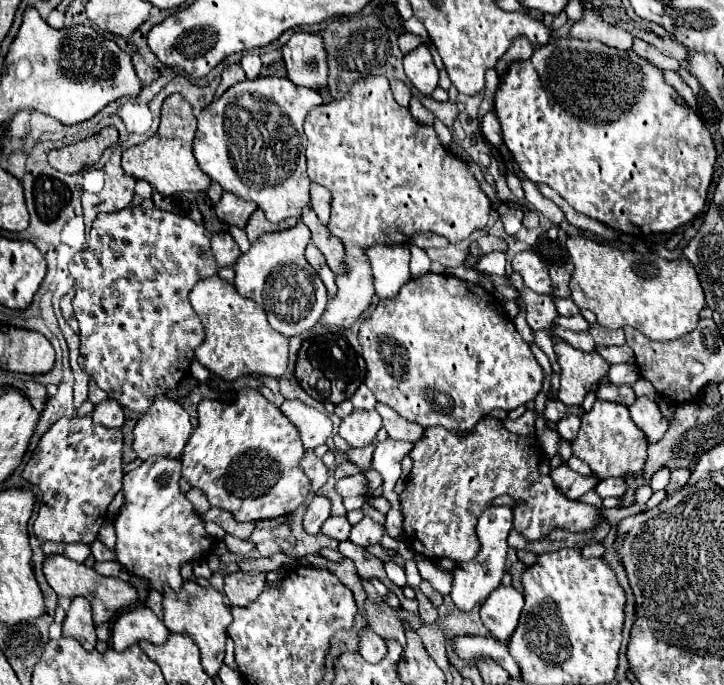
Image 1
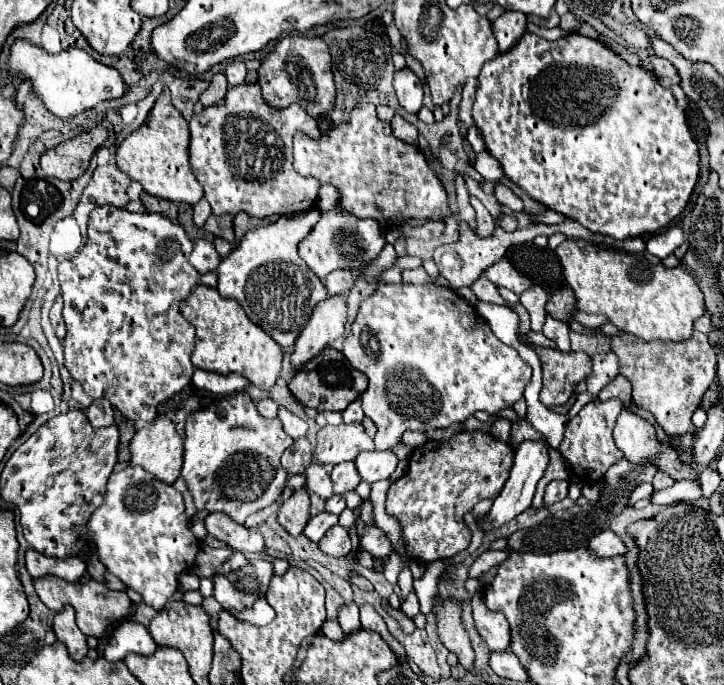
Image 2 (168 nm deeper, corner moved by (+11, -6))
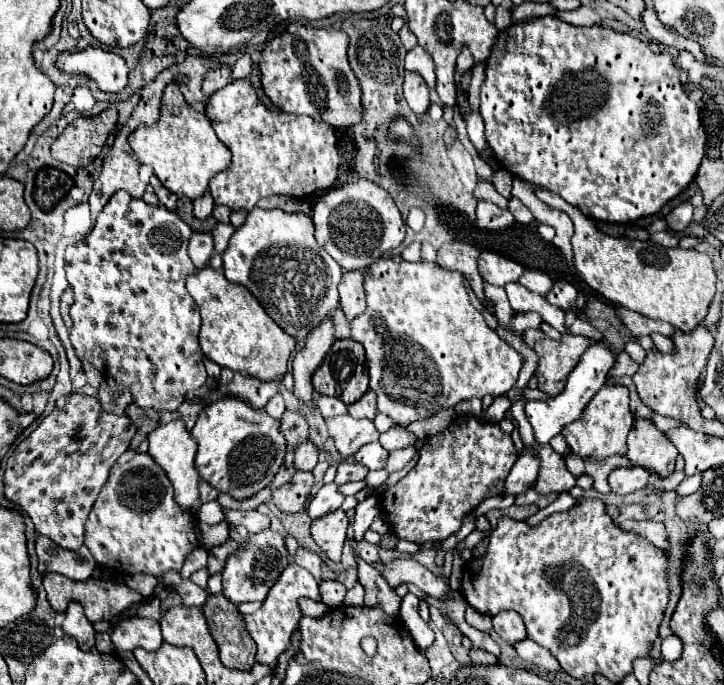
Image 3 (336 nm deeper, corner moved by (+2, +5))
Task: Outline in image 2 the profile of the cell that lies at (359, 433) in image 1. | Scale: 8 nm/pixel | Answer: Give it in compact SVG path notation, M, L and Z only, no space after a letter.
M341 423L337 427L327 425L317 433L317 447L313 457L321 465L337 465L353 461L361 451L373 451L375 443L365 433L363 423Z

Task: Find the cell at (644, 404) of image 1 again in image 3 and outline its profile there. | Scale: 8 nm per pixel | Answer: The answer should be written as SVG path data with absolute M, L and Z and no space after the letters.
M636 418L634 428L628 434L626 458L632 466L640 466L646 472L654 472L658 478L668 478L674 470L678 450L662 436L662 432L644 418Z

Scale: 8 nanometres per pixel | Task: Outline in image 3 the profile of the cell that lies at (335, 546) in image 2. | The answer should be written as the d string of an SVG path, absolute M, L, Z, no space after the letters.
M340 508L336 512L330 512L326 516L320 516L312 520L310 524L310 534L314 542L322 548L322 552L328 556L332 562L340 562L342 546L346 540L346 528L348 528L348 518L346 512Z

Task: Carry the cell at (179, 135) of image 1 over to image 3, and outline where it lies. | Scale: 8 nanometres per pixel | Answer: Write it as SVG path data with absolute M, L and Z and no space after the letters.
M170 84L162 100L162 116L154 126L138 128L128 136L128 142L142 164L154 168L158 180L174 194L200 198L212 176L230 166L230 150L214 134L210 120L186 104L176 84Z

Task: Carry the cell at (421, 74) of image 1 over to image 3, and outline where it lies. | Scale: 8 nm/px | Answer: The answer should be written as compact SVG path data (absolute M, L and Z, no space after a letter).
M406 72L404 98L416 114L424 114L428 110L430 98L428 98L428 88L426 88L426 82L422 80L422 76L414 76L414 72Z

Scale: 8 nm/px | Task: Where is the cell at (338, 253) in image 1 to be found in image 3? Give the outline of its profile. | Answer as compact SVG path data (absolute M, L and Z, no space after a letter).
M358 270L344 272L342 282L338 284L338 290L340 290L340 308L346 316L346 320L350 322L358 314L362 314L366 308L364 288L362 288L362 272L358 272Z

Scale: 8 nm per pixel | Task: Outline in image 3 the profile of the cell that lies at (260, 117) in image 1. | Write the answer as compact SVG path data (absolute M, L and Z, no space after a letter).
M234 80L214 92L206 116L216 136L230 148L232 164L210 180L216 204L234 210L252 210L260 198L284 194L308 198L316 190L330 190L338 182L336 134L328 124L314 124L310 116L290 116L268 110L248 80Z

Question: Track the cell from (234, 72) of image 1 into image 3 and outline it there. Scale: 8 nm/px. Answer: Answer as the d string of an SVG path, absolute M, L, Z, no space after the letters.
M222 66L222 68L216 68L216 70L208 70L206 78L202 82L202 92L206 96L212 96L216 90L226 86L228 82L230 82L230 68L228 66Z

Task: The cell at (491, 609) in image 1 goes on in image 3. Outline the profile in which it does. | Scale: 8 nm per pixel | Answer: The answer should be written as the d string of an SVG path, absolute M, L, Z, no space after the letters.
M500 612L498 616L492 618L492 624L494 624L496 634L510 644L522 642L526 638L526 628L524 628L522 616L518 616L516 612Z

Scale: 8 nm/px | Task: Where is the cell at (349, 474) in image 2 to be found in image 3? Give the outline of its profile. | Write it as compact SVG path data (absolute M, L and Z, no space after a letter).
M348 460L348 462L342 462L342 464L338 466L338 472L336 472L336 480L334 480L334 482L336 482L338 486L342 486L342 484L346 484L346 482L364 480L366 474L368 474L368 470L366 470L364 466Z

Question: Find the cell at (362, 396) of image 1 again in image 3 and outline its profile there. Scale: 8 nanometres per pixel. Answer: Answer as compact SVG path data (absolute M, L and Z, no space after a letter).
M368 390L358 402L350 404L350 406L348 406L348 414L354 416L354 418L368 418L368 420L374 420L374 416L378 414L374 392Z

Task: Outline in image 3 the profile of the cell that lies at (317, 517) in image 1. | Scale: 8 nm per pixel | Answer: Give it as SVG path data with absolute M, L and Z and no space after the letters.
M298 470L288 484L272 490L272 500L274 500L276 508L284 514L304 512L312 484L314 484L312 472L300 472Z

